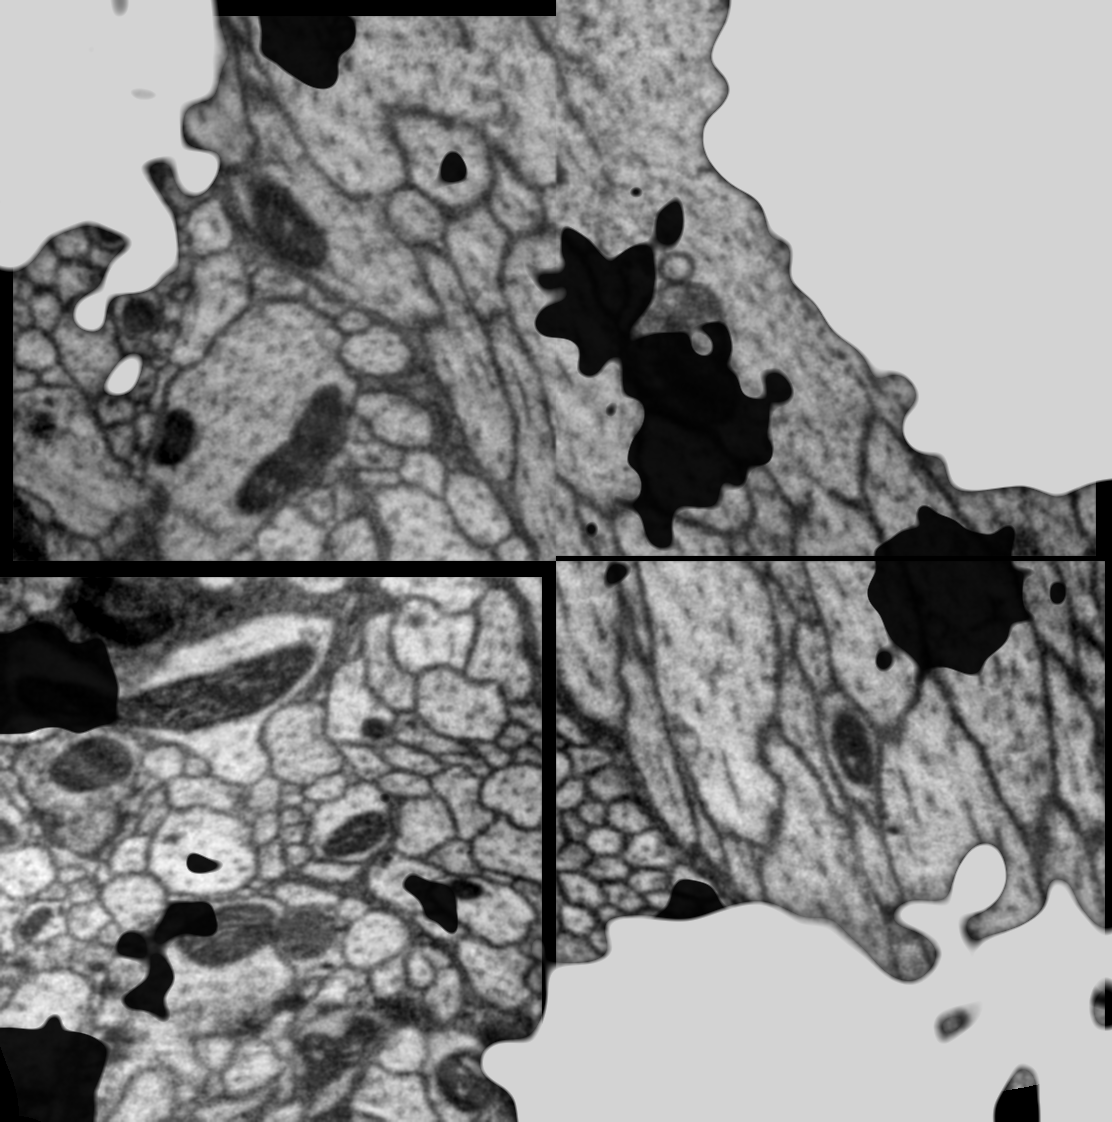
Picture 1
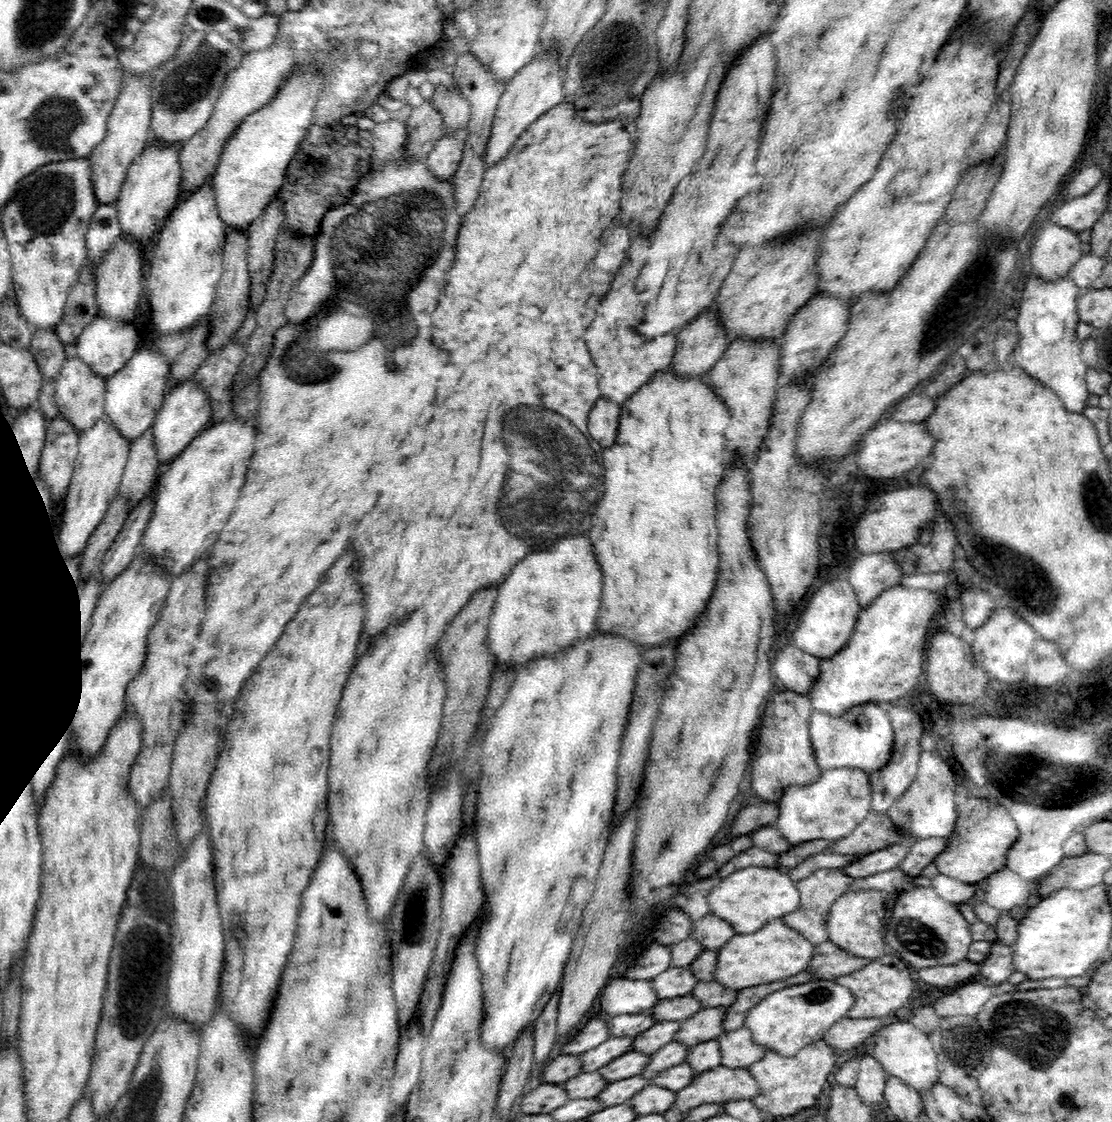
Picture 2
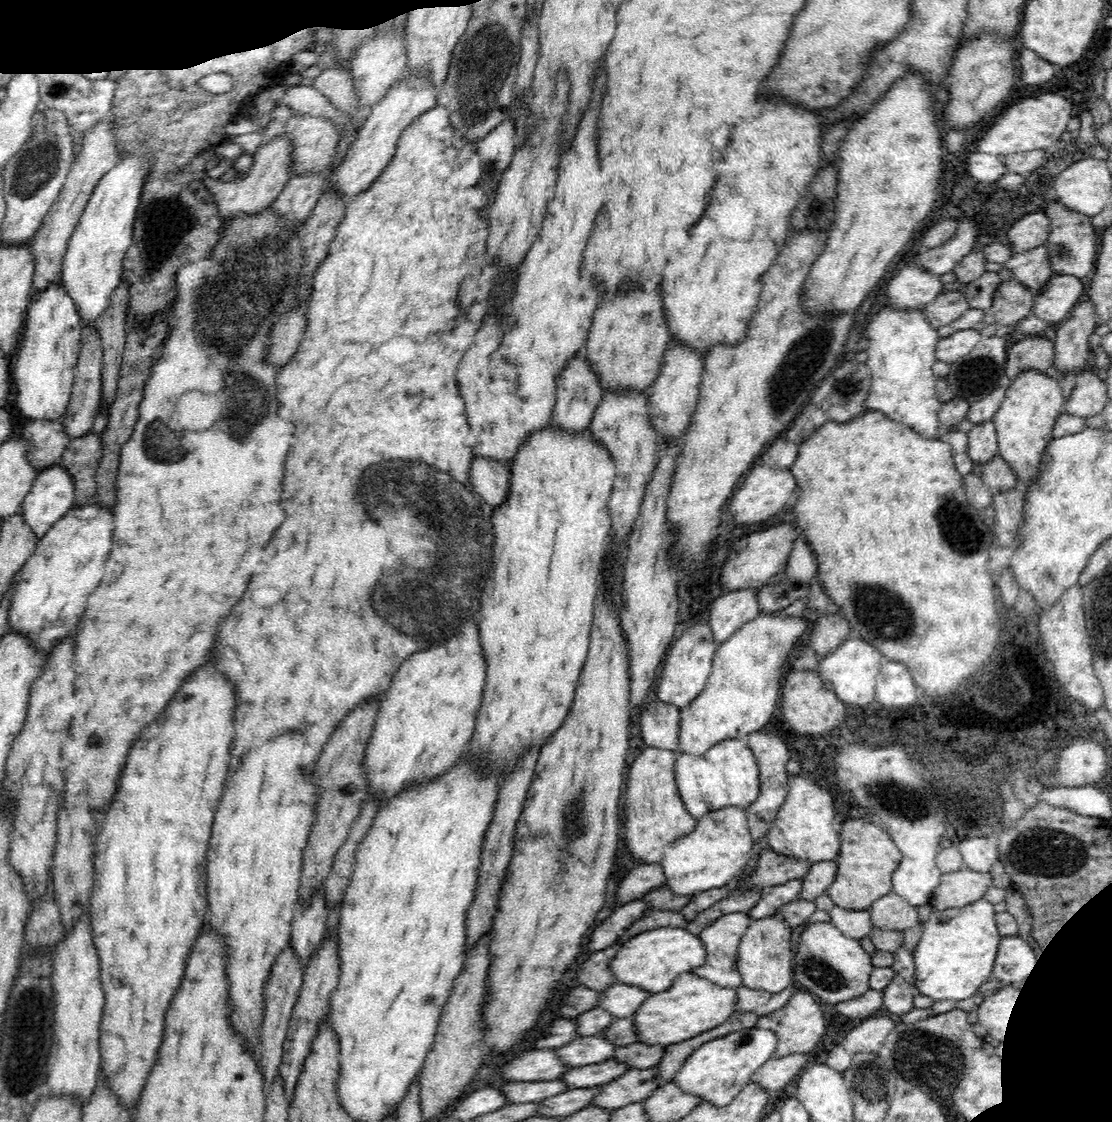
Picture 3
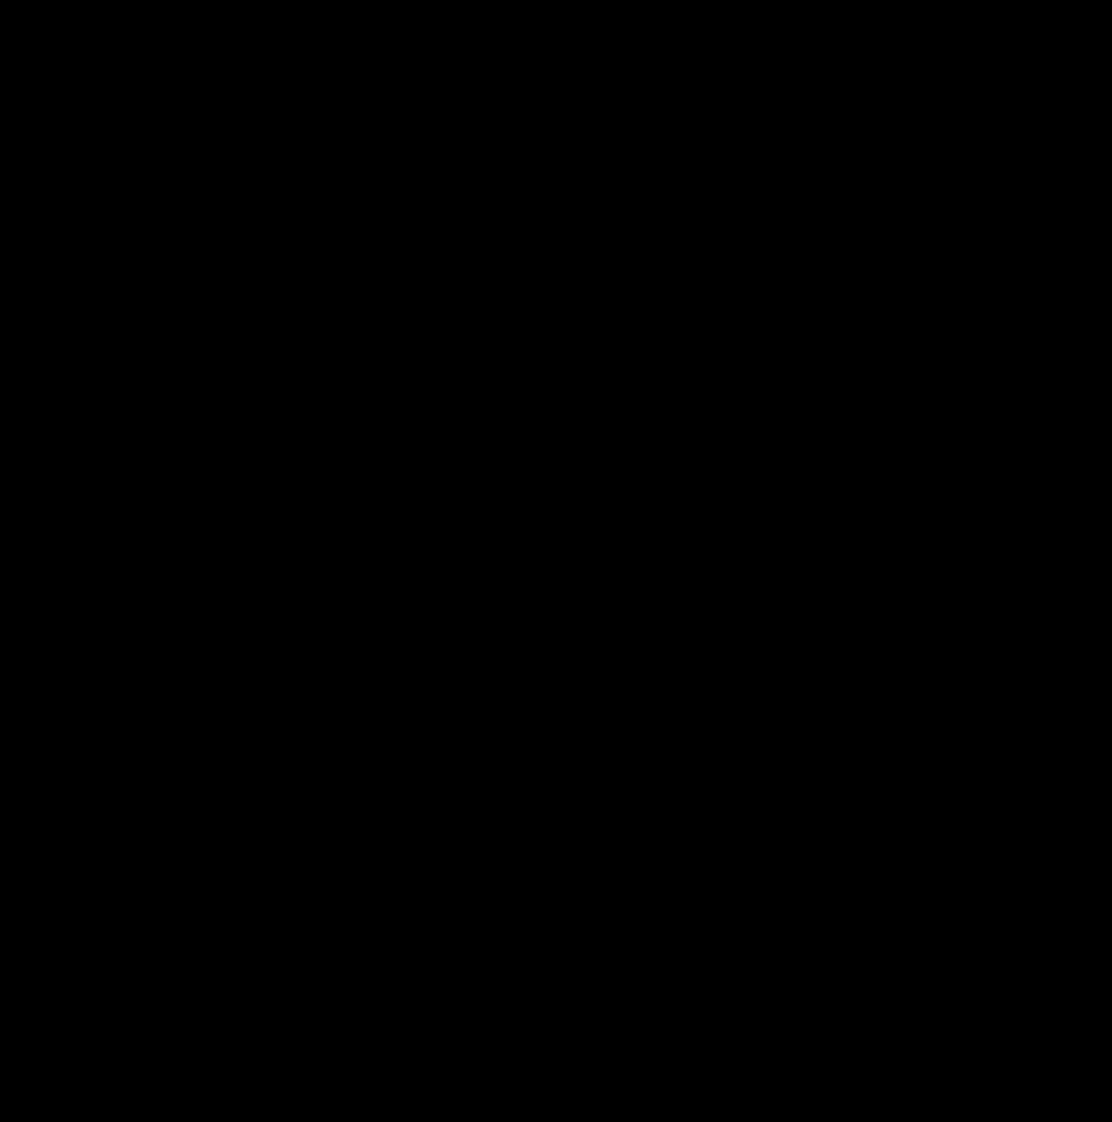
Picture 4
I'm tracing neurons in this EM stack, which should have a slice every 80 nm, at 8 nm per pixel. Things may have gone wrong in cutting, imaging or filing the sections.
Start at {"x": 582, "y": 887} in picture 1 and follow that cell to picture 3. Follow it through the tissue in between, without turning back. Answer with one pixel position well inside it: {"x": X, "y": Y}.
{"x": 636, "y": 1085}

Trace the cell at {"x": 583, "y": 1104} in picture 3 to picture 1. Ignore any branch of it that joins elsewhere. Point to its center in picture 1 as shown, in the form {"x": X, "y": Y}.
{"x": 620, "y": 895}

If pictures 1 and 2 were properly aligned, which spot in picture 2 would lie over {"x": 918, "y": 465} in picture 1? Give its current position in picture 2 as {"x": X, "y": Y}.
{"x": 314, "y": 582}

